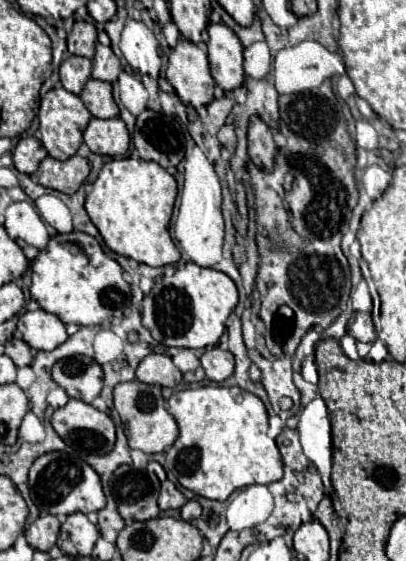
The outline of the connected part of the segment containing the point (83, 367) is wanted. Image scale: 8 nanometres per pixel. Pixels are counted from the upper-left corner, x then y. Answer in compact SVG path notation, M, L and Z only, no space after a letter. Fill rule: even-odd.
M72 356L56 362L52 380L62 386L70 398L82 402L92 402L102 392L102 368L88 356Z

